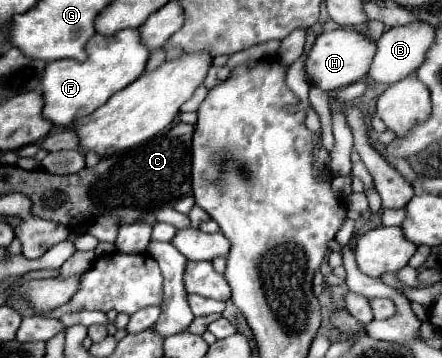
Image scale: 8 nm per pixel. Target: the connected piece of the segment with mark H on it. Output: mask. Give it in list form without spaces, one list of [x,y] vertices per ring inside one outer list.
[[[334,29],[334,31],[322,33],[316,39],[306,61],[306,71],[314,85],[330,93],[350,83],[356,83],[358,79],[364,79],[372,65],[374,53],[376,53],[376,43],[368,35],[358,33],[354,29]]]

